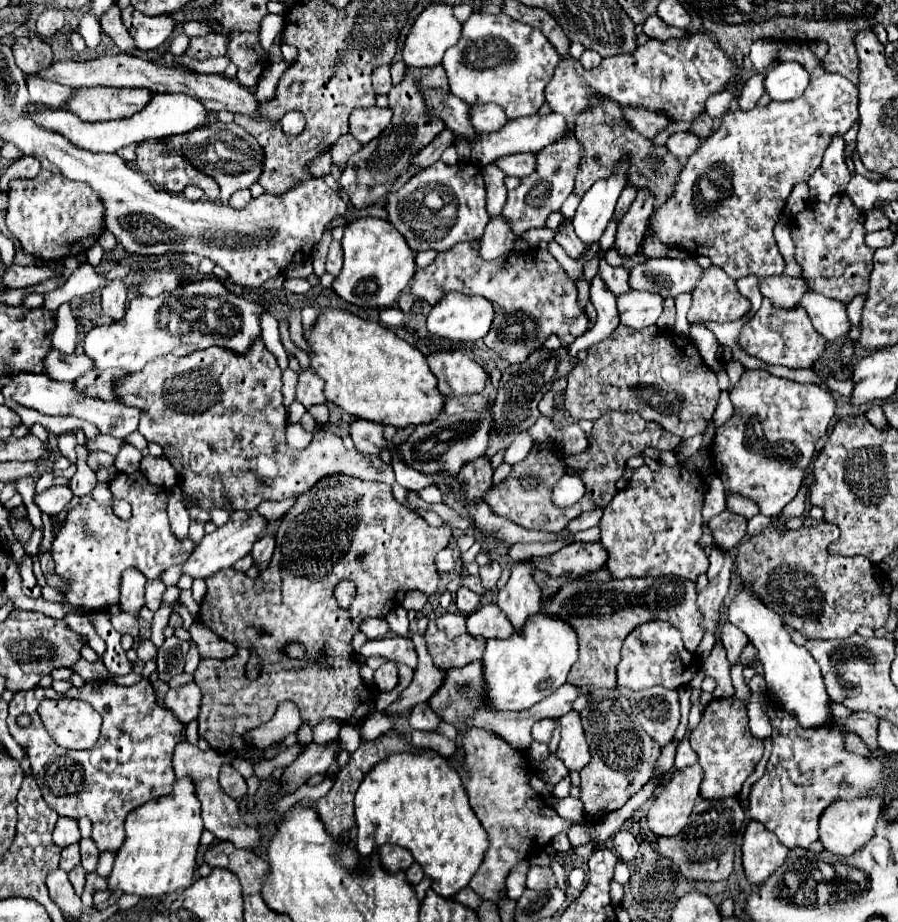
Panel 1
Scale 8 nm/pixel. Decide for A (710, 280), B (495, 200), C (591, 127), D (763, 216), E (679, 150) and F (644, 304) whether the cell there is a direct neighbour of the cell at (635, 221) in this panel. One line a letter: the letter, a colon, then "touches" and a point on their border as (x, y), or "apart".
A: apart
B: apart
C: touches (650, 193)
D: touches (647, 223)
E: apart
F: apart

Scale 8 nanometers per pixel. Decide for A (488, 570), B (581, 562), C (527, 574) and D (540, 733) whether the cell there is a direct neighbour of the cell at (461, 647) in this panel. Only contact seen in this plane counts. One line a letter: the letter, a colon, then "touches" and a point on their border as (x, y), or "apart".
A: apart
B: apart
C: apart
D: apart

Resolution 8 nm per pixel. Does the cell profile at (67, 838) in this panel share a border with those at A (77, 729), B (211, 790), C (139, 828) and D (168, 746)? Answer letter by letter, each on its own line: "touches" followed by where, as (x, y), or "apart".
A: apart
B: apart
C: apart
D: touches (68, 816)

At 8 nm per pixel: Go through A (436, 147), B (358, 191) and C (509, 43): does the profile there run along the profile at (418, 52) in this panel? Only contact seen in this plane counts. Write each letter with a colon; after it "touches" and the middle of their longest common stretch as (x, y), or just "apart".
A: apart
B: touches (424, 66)
C: touches (453, 45)

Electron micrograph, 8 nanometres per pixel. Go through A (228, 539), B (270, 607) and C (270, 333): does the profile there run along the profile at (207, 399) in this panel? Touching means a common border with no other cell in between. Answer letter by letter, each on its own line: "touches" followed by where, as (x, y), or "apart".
A: touches (242, 509)
B: touches (347, 476)
C: touches (271, 352)

